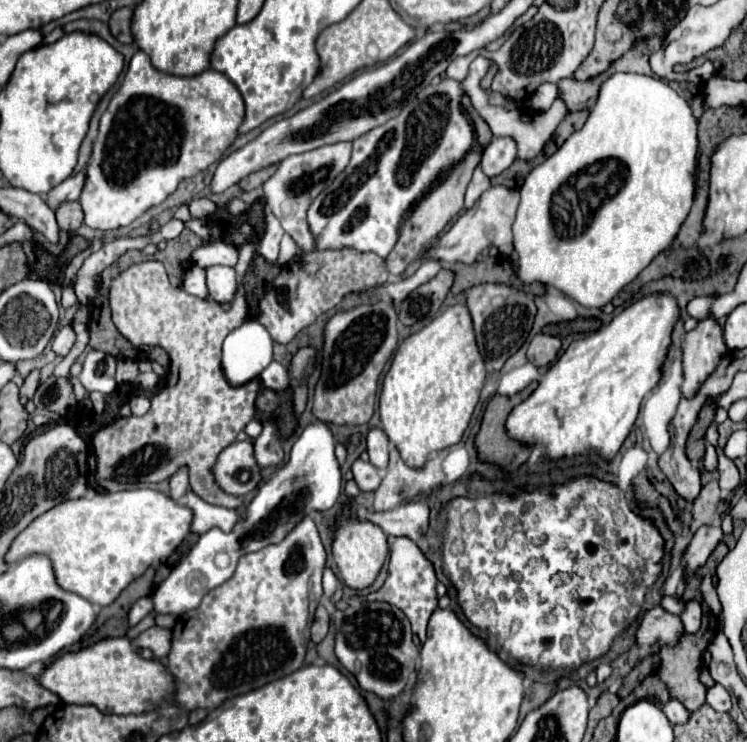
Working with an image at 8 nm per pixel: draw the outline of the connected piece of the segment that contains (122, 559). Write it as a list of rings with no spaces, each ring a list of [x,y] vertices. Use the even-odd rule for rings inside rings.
[[[150,488],[124,490],[114,494],[100,492],[94,494],[92,498],[66,500],[54,506],[54,510],[48,510],[46,514],[38,516],[24,532],[20,532],[14,538],[10,550],[6,552],[6,564],[16,564],[30,554],[46,554],[52,560],[58,586],[62,586],[68,592],[80,594],[92,604],[108,606],[120,596],[120,592],[132,580],[142,576],[154,562],[168,558],[180,546],[180,542],[190,532],[190,520],[192,520],[192,510],[188,510],[182,504],[176,504],[166,494]]]

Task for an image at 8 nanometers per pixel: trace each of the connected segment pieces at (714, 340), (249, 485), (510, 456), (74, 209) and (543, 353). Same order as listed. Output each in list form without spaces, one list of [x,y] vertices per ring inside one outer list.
[[[712,314],[698,320],[696,328],[686,332],[682,348],[684,382],[680,390],[684,398],[692,398],[698,394],[698,386],[702,386],[702,382],[706,382],[706,378],[718,368],[718,362],[728,350],[718,320]]]
[[[250,440],[234,442],[218,456],[214,476],[220,488],[234,496],[246,496],[262,482],[262,468],[254,462],[254,444]]]
[[[532,382],[524,392],[516,394],[516,396],[496,394],[490,398],[484,418],[482,418],[482,428],[476,436],[480,460],[500,464],[506,470],[516,470],[522,462],[528,460],[528,456],[532,452],[532,444],[510,438],[504,428],[504,422],[506,422],[508,414],[512,412],[512,408],[516,404],[520,404],[536,386],[538,386],[538,382]]]
[[[66,202],[56,210],[58,226],[60,226],[60,230],[64,230],[68,234],[74,234],[80,228],[82,218],[84,218],[84,214],[82,214],[82,208],[78,202]]]
[[[536,334],[528,348],[528,360],[534,366],[548,366],[556,360],[560,346],[562,346],[560,338],[548,336],[548,334]]]

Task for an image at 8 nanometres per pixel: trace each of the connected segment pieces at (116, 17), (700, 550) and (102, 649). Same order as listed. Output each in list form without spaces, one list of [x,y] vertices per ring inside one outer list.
[[[118,8],[118,10],[114,10],[114,14],[108,20],[108,28],[110,28],[112,36],[122,44],[132,44],[130,16],[132,16],[132,8]]]
[[[702,526],[694,534],[694,538],[692,538],[692,542],[690,542],[690,546],[688,546],[686,554],[684,554],[686,572],[688,574],[692,570],[698,570],[702,564],[706,564],[710,552],[718,546],[718,542],[722,540],[722,536],[724,534],[722,534],[722,528],[720,526]]]
[[[106,638],[78,652],[66,652],[36,676],[38,684],[58,694],[64,704],[94,706],[102,714],[142,714],[174,690],[172,676],[156,660],[144,660],[128,638]]]

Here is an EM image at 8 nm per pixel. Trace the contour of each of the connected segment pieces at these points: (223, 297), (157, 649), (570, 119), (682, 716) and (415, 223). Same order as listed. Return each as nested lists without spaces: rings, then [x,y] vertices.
[[[210,266],[206,270],[208,278],[208,292],[210,298],[220,304],[232,304],[236,290],[238,290],[238,276],[234,268],[228,266]]]
[[[150,628],[146,632],[142,632],[138,638],[132,640],[132,644],[136,648],[150,648],[156,658],[164,658],[170,650],[170,640],[172,640],[172,632],[170,630],[164,630],[164,628]]]
[[[578,110],[578,112],[568,112],[566,118],[562,120],[562,124],[556,128],[556,134],[554,134],[554,144],[560,146],[572,132],[580,130],[584,126],[588,118],[588,110]]]
[[[674,698],[668,704],[664,704],[664,712],[672,724],[682,724],[682,722],[686,722],[686,718],[690,718],[690,712]]]
[[[474,144],[472,150],[458,162],[454,164],[442,178],[440,184],[436,184],[420,202],[418,206],[414,208],[412,216],[402,224],[402,230],[400,230],[400,238],[398,238],[398,244],[394,246],[394,250],[390,252],[390,256],[386,258],[386,264],[388,264],[388,270],[390,274],[402,274],[406,270],[406,266],[410,262],[414,262],[414,258],[422,252],[424,244],[428,244],[434,236],[438,236],[446,224],[450,224],[454,220],[454,216],[458,216],[458,212],[464,208],[464,192],[466,192],[466,186],[470,184],[470,178],[472,178],[472,172],[474,168],[480,164],[480,158],[482,158],[482,152],[484,148],[480,144]]]

